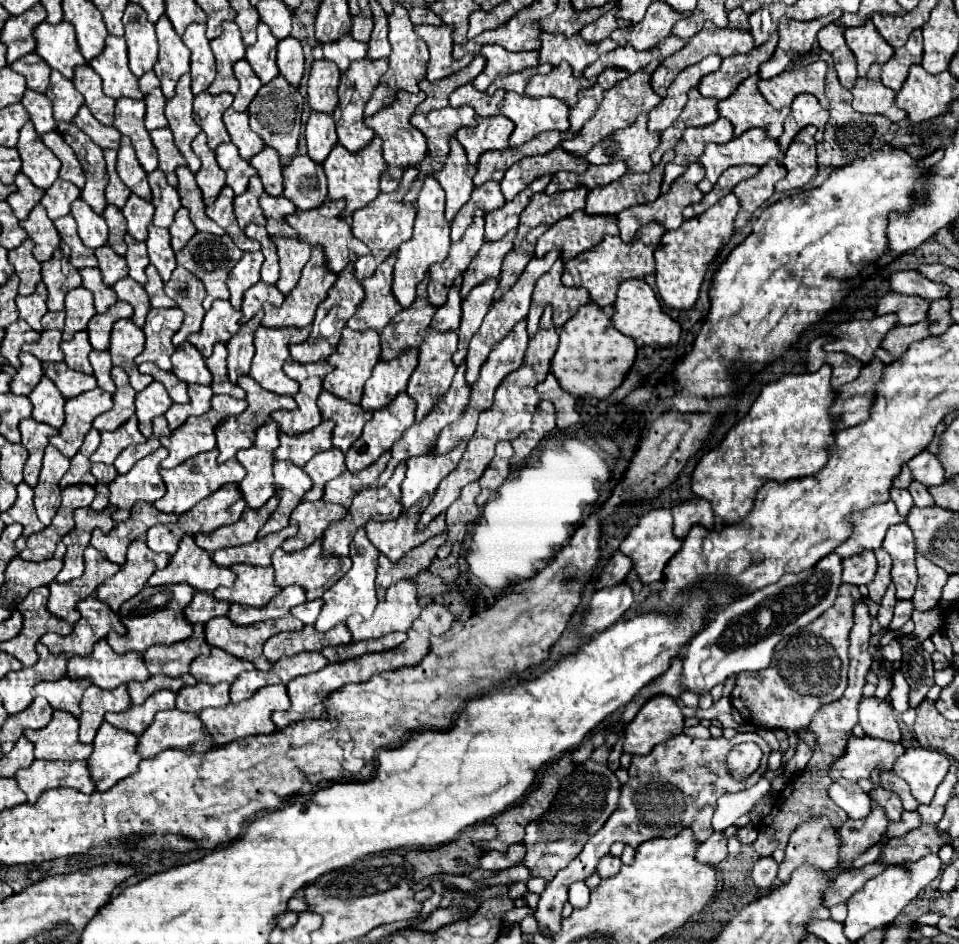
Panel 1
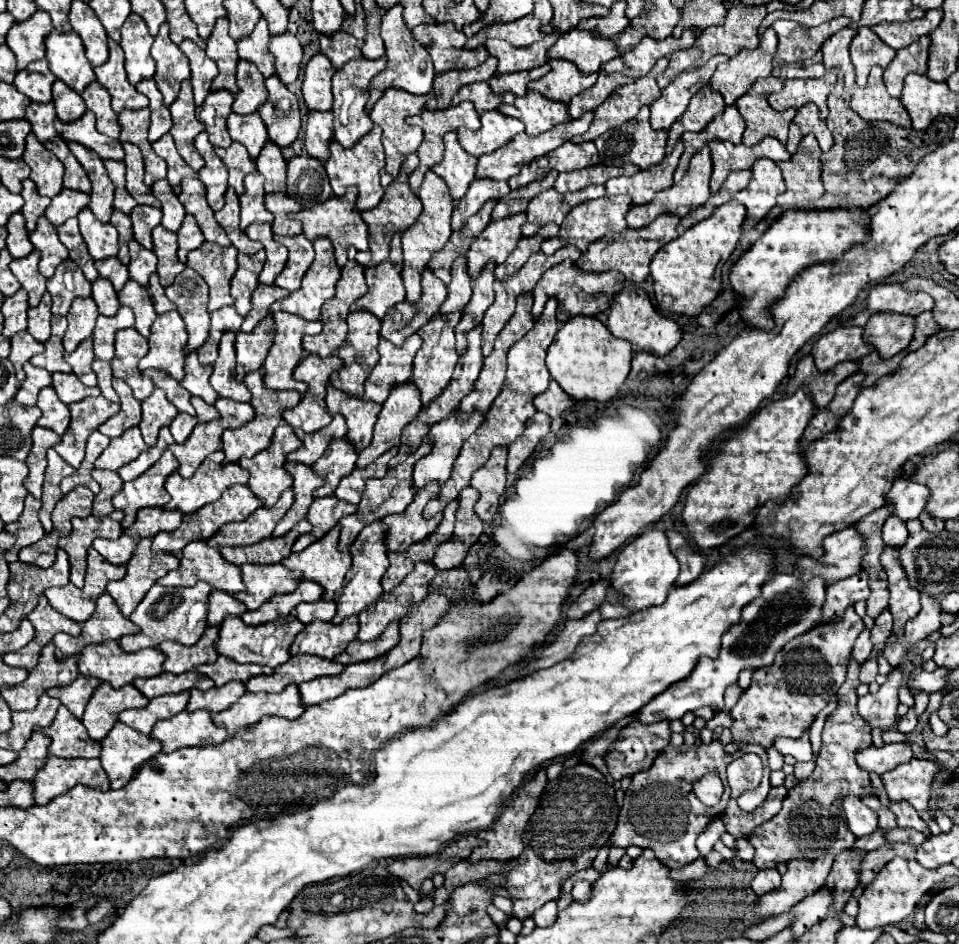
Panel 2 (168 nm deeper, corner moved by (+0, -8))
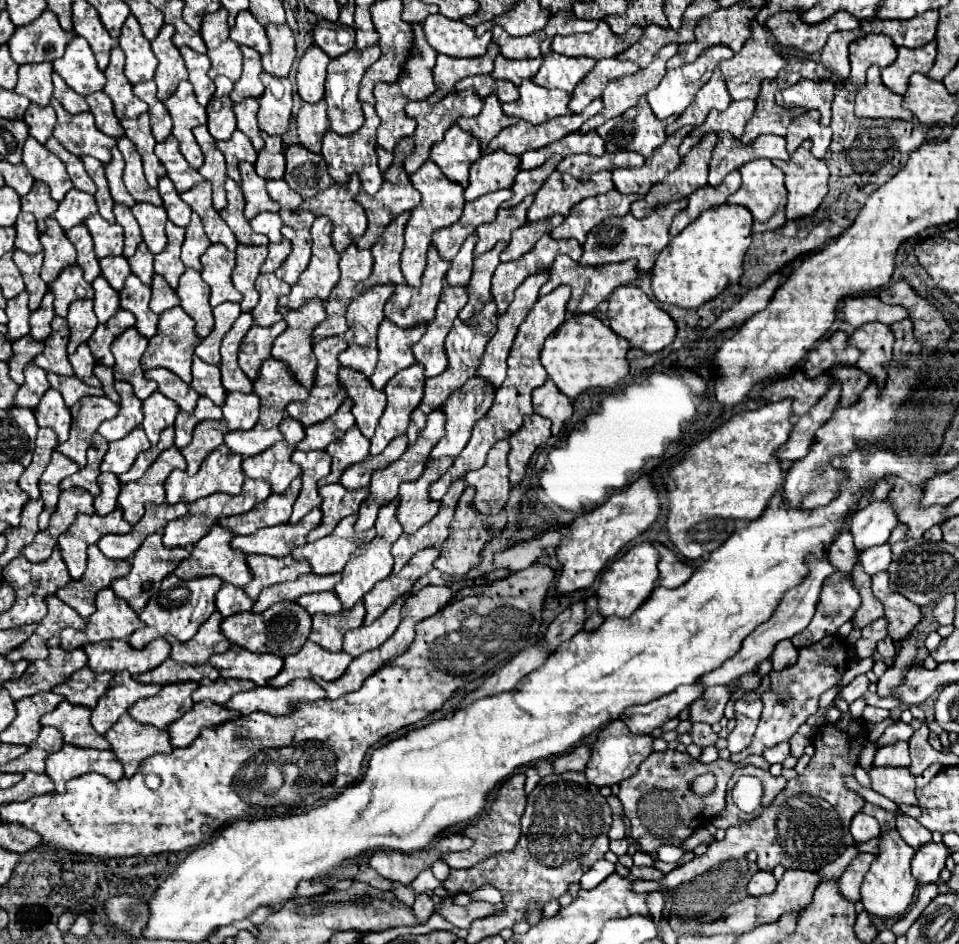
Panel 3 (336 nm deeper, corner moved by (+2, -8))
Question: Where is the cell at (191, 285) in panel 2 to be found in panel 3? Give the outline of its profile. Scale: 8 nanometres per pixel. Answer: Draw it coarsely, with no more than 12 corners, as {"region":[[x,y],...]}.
{"region":[[185,270],[177,294],[181,308],[205,338],[213,330],[209,284]]}

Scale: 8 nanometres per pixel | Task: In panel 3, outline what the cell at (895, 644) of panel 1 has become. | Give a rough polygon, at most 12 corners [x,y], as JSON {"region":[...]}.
{"region":[[889,636],[879,640],[877,652],[883,658],[895,656],[895,642]]}

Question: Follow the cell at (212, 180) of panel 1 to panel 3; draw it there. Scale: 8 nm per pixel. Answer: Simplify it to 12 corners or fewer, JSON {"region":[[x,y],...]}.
{"region":[[207,126],[193,130],[205,154],[199,174],[213,184],[213,206],[227,206],[225,156]]}

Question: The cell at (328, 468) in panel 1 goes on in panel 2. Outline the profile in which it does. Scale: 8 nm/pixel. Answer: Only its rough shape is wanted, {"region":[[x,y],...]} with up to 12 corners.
{"region":[[345,438],[333,440],[313,464],[325,484],[313,498],[331,496],[353,472],[357,452]]}

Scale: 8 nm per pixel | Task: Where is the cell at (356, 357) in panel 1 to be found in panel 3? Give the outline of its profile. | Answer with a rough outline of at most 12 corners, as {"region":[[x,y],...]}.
{"region":[[395,284],[363,290],[347,308],[341,366],[371,376],[377,328]]}

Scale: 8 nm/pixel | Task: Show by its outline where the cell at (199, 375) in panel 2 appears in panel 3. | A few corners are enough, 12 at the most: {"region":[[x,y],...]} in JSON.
{"region":[[193,358],[191,386],[223,404],[227,390],[219,366]]}

